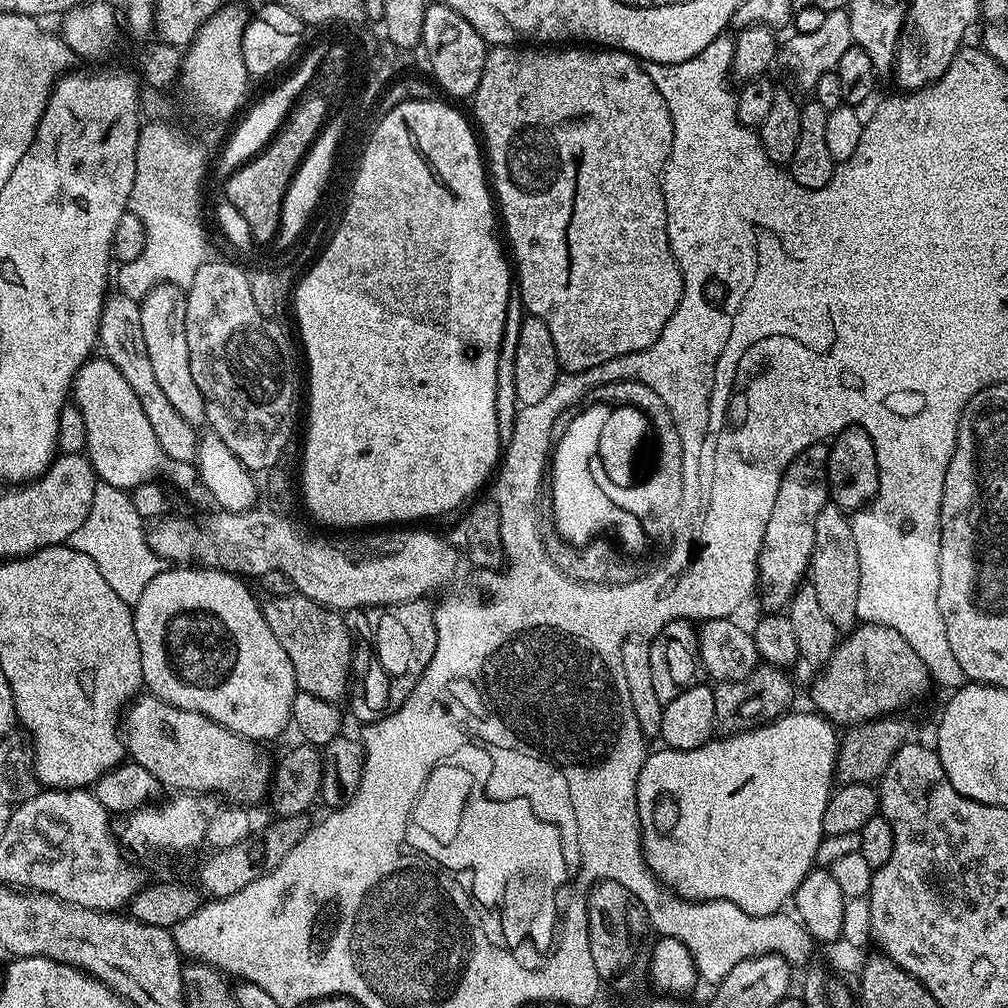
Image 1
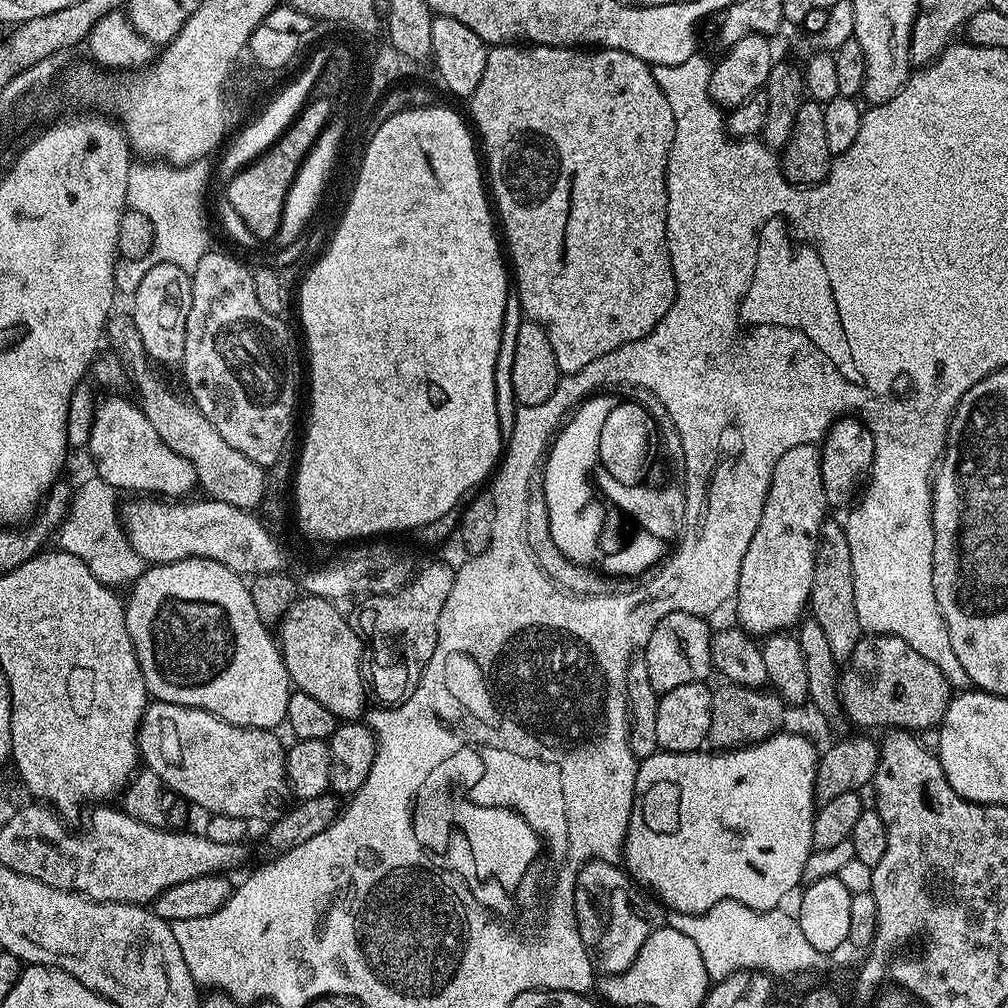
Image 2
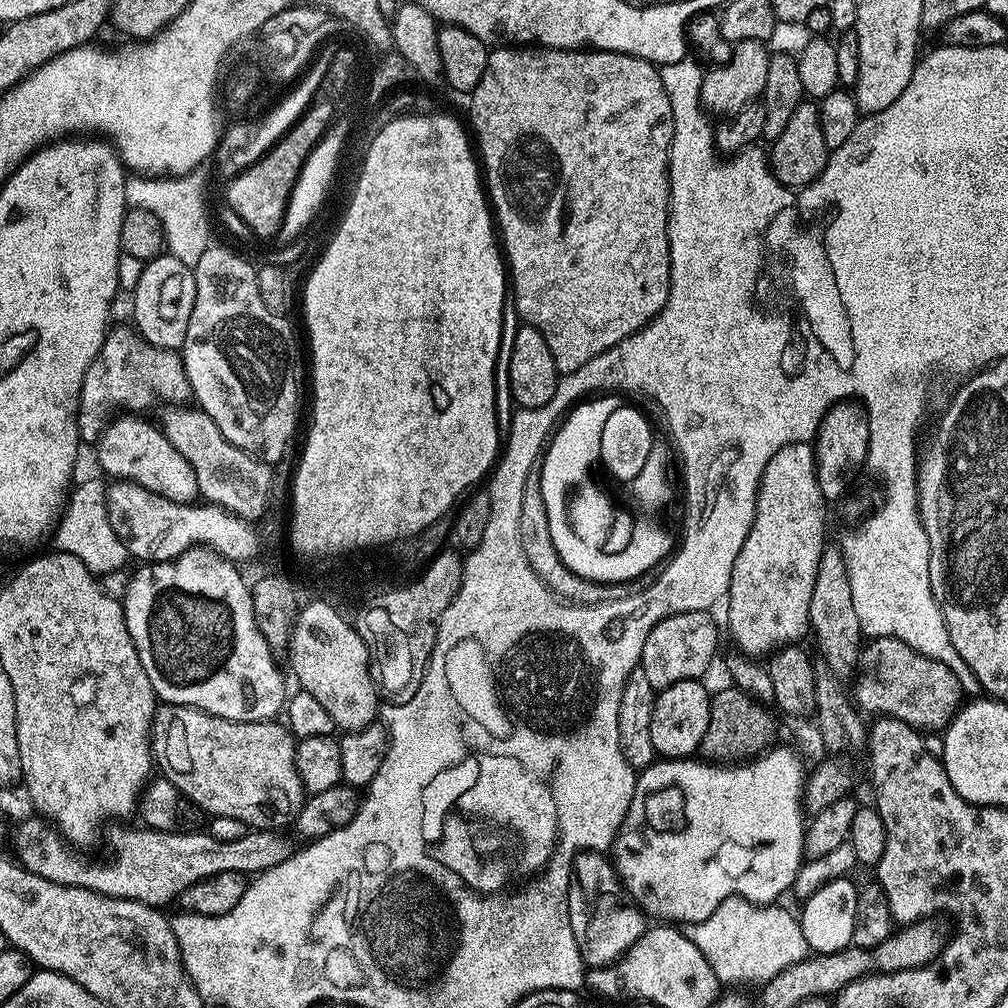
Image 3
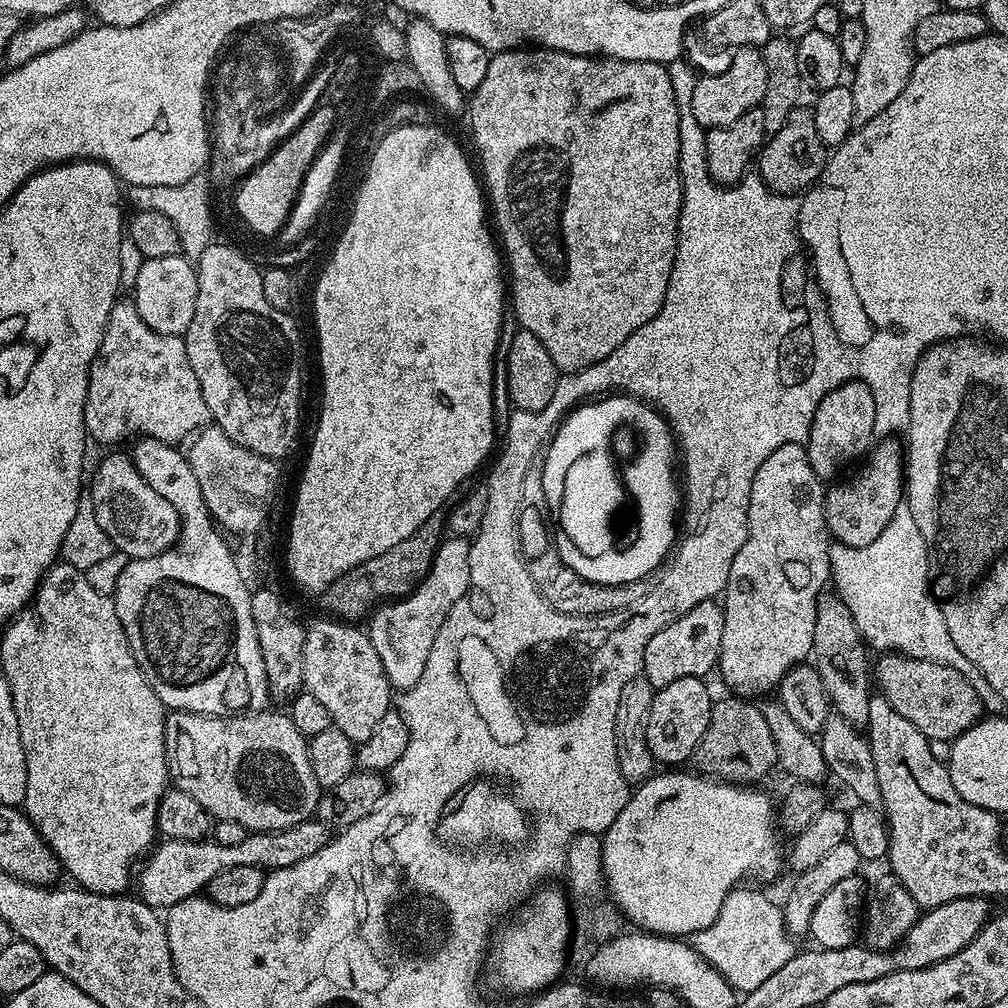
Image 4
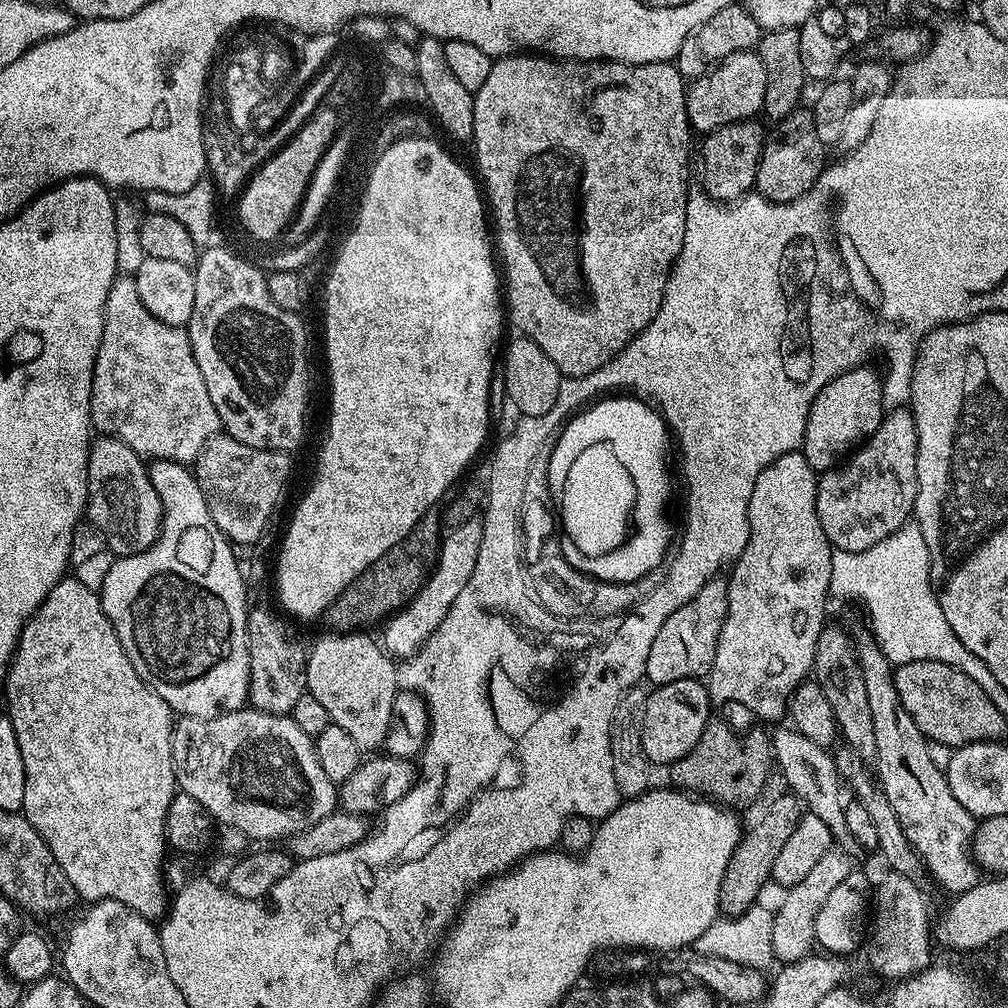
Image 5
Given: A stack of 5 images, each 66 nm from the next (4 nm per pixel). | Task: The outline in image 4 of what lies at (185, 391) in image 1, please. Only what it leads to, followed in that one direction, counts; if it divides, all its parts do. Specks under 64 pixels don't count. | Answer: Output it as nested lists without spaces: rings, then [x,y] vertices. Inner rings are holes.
[[[174,255],[144,260],[141,265],[136,272],[134,303],[142,322],[158,334],[183,336],[194,318],[194,306],[198,306],[198,278],[193,261]]]

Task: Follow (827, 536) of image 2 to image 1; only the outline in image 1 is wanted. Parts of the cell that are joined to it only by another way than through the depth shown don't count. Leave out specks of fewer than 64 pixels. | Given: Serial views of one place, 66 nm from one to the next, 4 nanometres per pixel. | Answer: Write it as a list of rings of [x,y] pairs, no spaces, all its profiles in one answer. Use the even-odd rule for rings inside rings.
[[[831,502],[818,510],[818,522],[814,522],[814,550],[810,565],[810,582],[822,610],[834,622],[838,630],[851,630],[858,624],[858,542],[854,542],[854,530],[849,513]]]

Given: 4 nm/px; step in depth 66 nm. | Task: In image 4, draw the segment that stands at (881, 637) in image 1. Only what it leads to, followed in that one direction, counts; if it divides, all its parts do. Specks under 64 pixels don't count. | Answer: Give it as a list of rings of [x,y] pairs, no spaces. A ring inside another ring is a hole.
[[[889,652],[879,659],[874,664],[874,684],[879,695],[886,697],[906,722],[914,722],[927,740],[951,742],[985,715],[986,709],[978,698],[978,690],[974,690],[958,670],[938,662],[902,656],[899,652]]]

